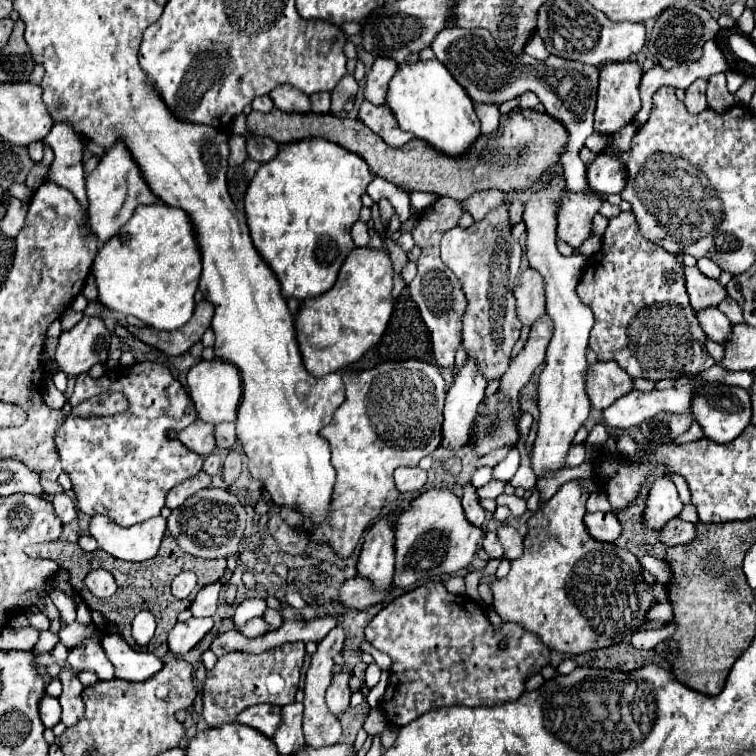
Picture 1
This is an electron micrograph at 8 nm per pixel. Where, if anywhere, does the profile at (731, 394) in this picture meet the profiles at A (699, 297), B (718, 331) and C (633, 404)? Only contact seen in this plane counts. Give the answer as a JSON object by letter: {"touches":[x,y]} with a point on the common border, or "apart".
{"A":"apart","B":"apart","C":{"touches":[692,399]}}

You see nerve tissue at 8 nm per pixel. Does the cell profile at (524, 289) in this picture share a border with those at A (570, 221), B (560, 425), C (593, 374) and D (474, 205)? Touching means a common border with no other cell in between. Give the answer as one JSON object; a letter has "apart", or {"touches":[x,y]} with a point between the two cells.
{"A":"apart","B":{"touches":[544,286]},"C":"apart","D":"apart"}

